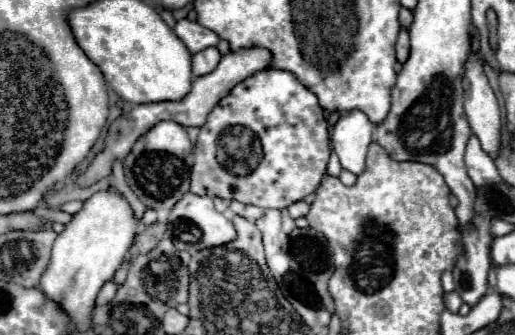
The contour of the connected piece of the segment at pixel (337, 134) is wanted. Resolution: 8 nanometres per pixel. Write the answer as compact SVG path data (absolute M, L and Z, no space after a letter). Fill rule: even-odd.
M350 111L342 115L330 131L332 149L336 151L342 169L360 175L366 165L368 145L372 143L374 125L362 111Z

